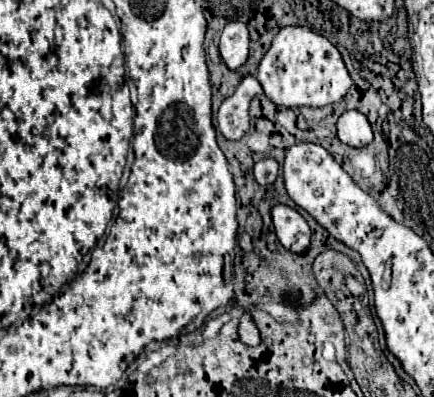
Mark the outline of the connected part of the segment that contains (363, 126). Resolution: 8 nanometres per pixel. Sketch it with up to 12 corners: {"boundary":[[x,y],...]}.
{"boundary":[[353,109],[339,115],[337,137],[349,147],[373,141],[367,117]]}

